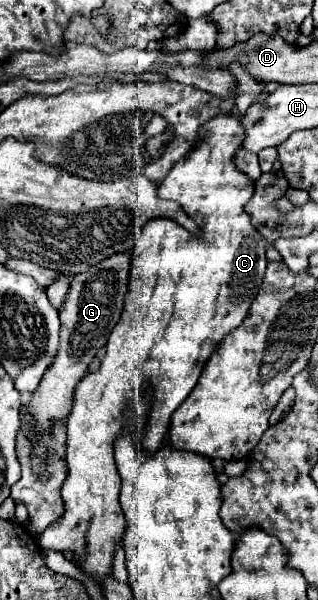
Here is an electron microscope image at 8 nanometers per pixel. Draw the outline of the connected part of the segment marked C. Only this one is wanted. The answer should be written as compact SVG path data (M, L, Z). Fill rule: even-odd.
M221 113L207 121L203 127L211 127L185 159L177 161L167 177L159 183L157 195L161 199L179 201L184 211L201 229L201 235L193 235L175 221L166 218L152 219L141 231L139 243L132 251L132 263L128 292L124 300L119 323L113 327L107 341L107 355L101 369L87 373L77 385L75 405L67 417L67 479L61 487L63 515L41 533L41 547L59 553L71 553L75 565L89 575L95 583L113 571L113 553L125 533L125 517L119 505L119 473L113 459L113 443L121 437L125 427L127 403L137 401L143 385L151 387L153 405L147 415L147 429L143 433L143 447L147 451L159 451L169 429L171 413L187 399L197 385L197 379L217 351L217 345L237 329L249 313L249 307L265 277L265 243L263 237L251 225L251 217L245 211L247 201L255 193L255 181L249 179L235 165L235 155L243 147L245 129L237 117Z

